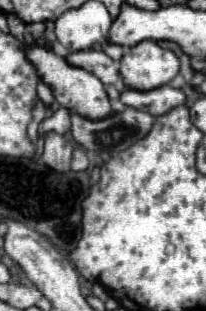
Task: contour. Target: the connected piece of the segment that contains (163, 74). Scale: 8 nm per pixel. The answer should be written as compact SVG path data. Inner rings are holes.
M142 41L124 53L120 73L130 89L156 89L168 85L180 71L180 59L174 51L160 47L156 41Z

